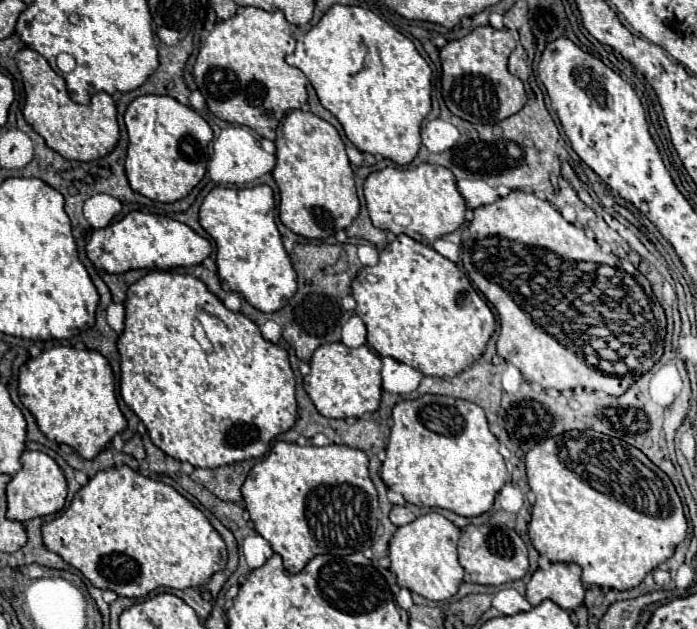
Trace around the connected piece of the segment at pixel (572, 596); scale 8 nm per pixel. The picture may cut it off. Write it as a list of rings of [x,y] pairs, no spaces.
[[[553,563],[547,571],[537,569],[527,583],[527,601],[539,605],[545,599],[573,611],[583,603],[585,587],[581,583],[581,567],[577,563]]]

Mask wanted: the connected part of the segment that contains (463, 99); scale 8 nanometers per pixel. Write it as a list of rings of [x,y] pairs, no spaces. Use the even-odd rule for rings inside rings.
[[[475,27],[457,41],[449,41],[439,57],[443,65],[443,99],[449,111],[469,123],[497,123],[515,115],[527,101],[521,79],[509,73],[507,59],[515,49],[515,39],[509,29]]]

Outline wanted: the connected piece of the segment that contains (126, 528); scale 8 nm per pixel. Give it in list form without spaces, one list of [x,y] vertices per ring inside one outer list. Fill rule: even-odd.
[[[127,465],[99,471],[81,487],[65,513],[43,525],[43,543],[49,551],[79,569],[95,587],[111,589],[121,597],[145,597],[157,587],[201,587],[227,565],[225,541],[203,511],[173,487],[143,477]]]

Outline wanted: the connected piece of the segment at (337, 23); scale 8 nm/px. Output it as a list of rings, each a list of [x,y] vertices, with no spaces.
[[[333,5],[321,21],[297,41],[297,49],[287,55],[285,61],[305,73],[321,105],[339,119],[347,139],[359,151],[383,155],[399,165],[407,165],[415,159],[421,147],[421,121],[431,111],[431,67],[419,55],[413,41],[395,31],[387,21],[369,9]]]

